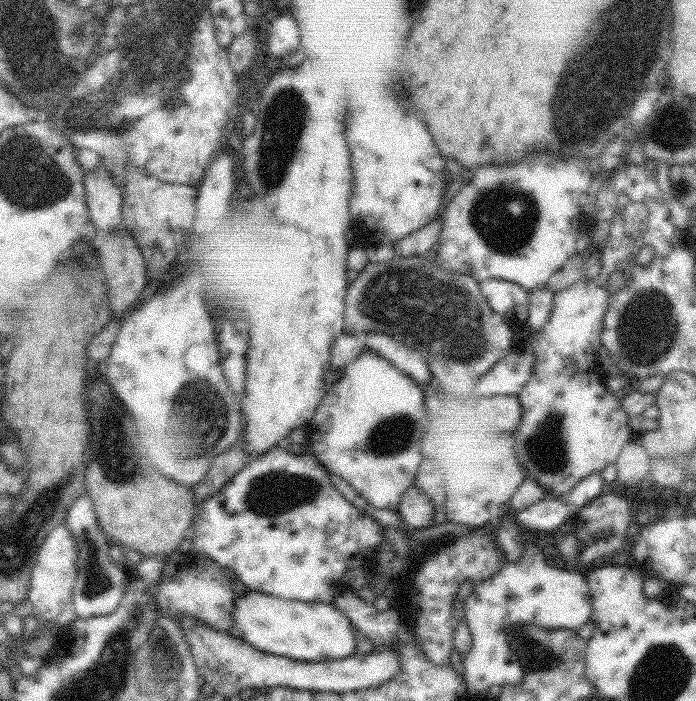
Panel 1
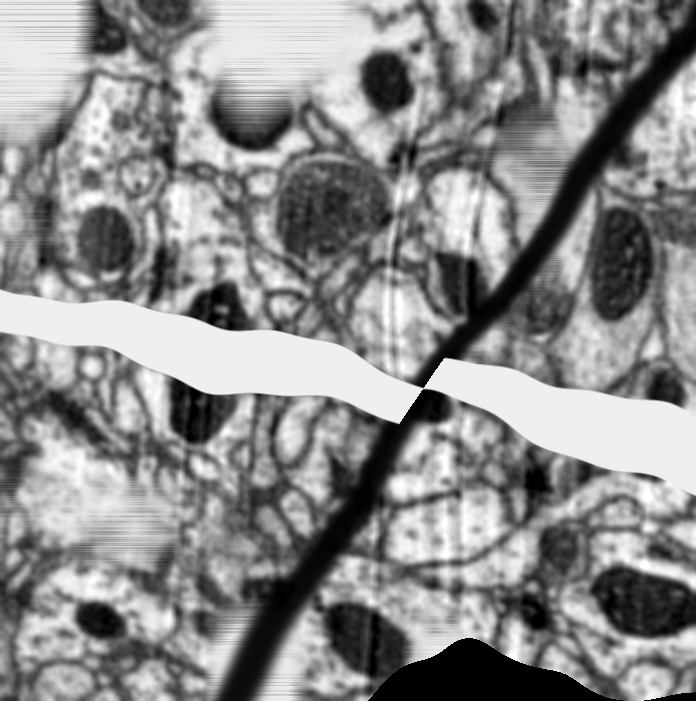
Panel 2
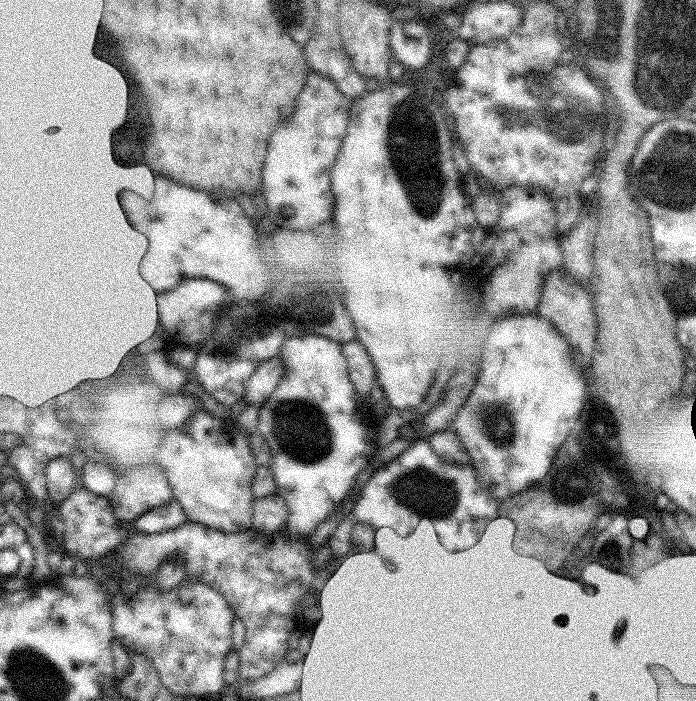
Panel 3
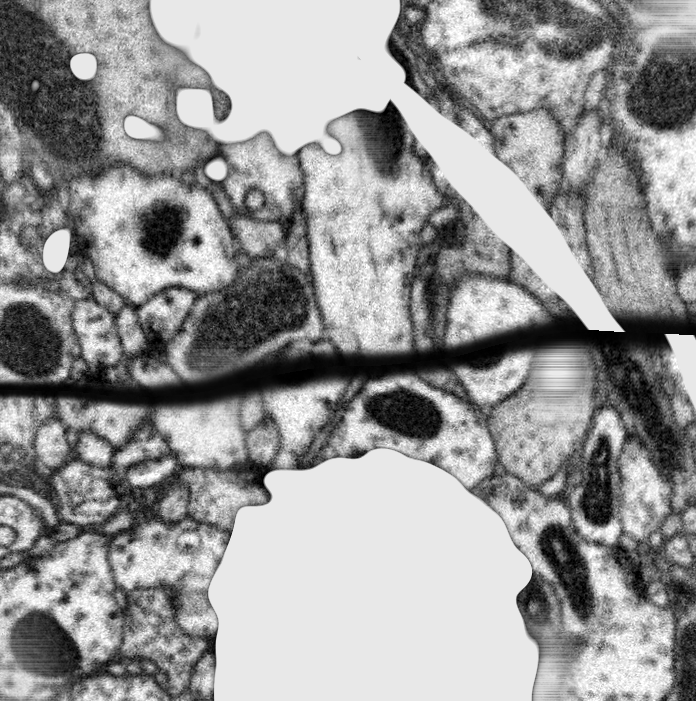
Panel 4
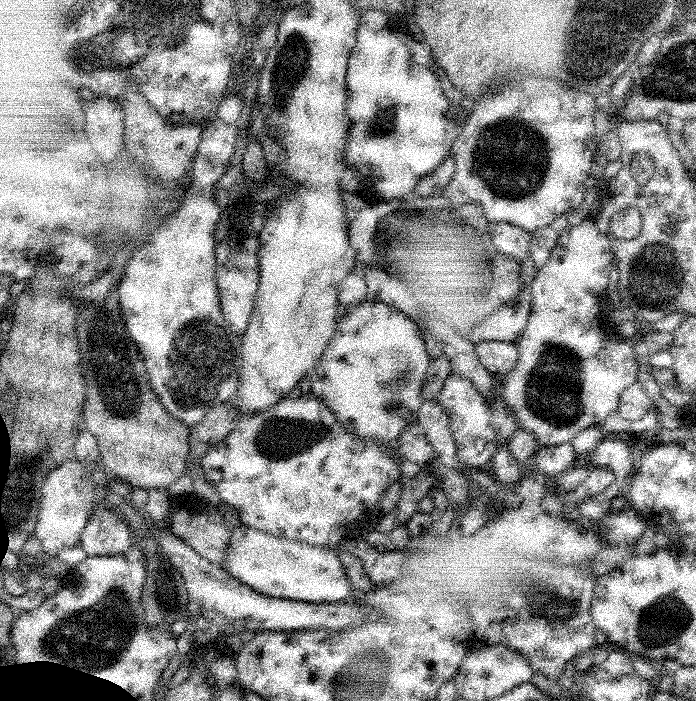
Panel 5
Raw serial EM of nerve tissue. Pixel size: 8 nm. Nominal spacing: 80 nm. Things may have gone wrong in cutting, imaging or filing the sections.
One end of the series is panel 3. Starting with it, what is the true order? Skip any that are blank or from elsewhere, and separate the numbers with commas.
3, 4, 1, 5, 2

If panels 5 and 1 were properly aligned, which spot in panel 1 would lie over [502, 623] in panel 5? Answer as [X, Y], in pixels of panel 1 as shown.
[499, 678]

